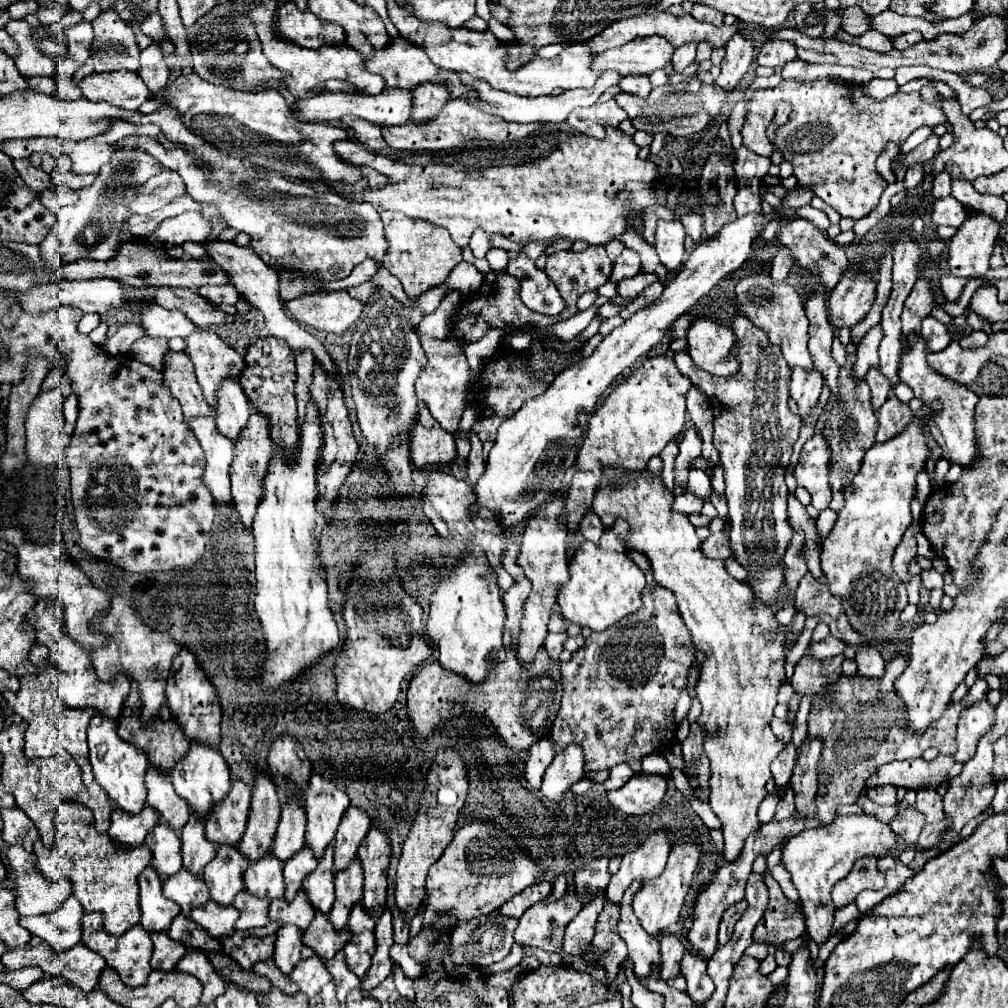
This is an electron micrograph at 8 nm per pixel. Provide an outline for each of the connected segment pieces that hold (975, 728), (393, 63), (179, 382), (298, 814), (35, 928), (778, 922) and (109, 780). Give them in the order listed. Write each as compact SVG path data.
M986 699L974 703L972 707L964 709L958 723L958 751L954 755L956 763L968 763L972 755L976 753L976 745L980 737L992 727L994 723L994 709Z
M392 39L392 43L388 43L388 47L384 47L384 51L374 51L372 57L366 61L366 69L370 73L378 73L386 79L386 85L390 87L404 87L404 89L416 89L422 83L436 83L436 85L444 85L444 89L450 93L450 97L462 97L464 93L470 91L468 85L464 85L460 81L460 77L452 71L440 71L440 67L436 67L428 55L424 55L424 51L420 51L420 47L412 47L412 43L408 43L406 39Z
M168 353L164 383L170 387L172 395L180 401L186 421L194 417L208 417L208 415L216 417L216 411L210 409L210 405L204 401L204 395L200 391L200 385L196 383L194 367L188 355Z
M288 799L282 807L280 825L272 843L272 853L276 859L286 863L296 855L296 851L304 849L304 831L306 831L306 815L298 799Z
M70 895L52 913L20 917L20 925L28 929L32 935L38 935L46 943L50 943L54 951L62 953L80 943L82 917L84 917L82 903Z
M775 847L767 857L765 883L770 891L770 903L752 935L752 939L756 943L768 943L768 945L776 945L776 947L780 947L780 943L784 943L784 941L798 939L806 933L804 915L800 911L800 905L790 901L782 893L780 885L770 874L771 869L781 861L781 854L781 848Z
M94 713L90 729L88 729L88 747L90 747L90 765L94 771L96 783L106 791L108 799L122 811L136 815L144 809L146 805L146 787L144 787L144 775L148 769L148 759L146 755L124 743L118 733L116 733L116 723L112 719Z

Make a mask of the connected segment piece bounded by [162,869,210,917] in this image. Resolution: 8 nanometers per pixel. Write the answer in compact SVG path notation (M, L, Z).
M186 869L168 877L162 889L164 889L164 897L170 901L176 901L186 917L190 917L192 909L208 903L210 899L206 883L200 877L190 875Z

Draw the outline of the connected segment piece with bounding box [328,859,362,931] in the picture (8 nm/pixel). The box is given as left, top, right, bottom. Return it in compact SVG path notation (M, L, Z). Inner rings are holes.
M354 859L348 865L348 869L336 873L334 885L336 885L336 901L332 905L328 919L330 919L332 927L336 927L336 931L342 931L348 923L352 907L362 901L362 867L360 867L360 861Z

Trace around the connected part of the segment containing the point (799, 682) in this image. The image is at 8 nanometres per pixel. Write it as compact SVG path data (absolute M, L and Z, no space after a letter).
M804 655L794 671L792 687L794 691L802 697L802 695L818 695L818 693L826 693L826 687L830 687L832 683L836 683L836 679L840 679L842 675L842 661L844 655L836 655L832 659L814 659Z

